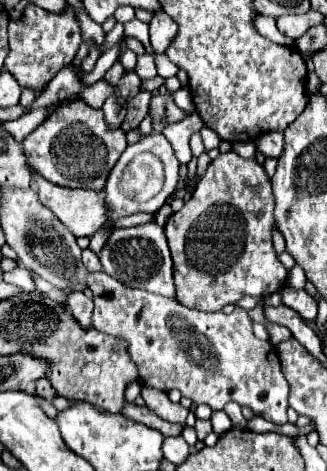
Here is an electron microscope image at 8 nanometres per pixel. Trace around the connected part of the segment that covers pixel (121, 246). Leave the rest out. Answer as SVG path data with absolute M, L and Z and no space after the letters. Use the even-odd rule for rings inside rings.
M156 222L114 230L112 236L108 238L108 244L100 252L100 262L106 274L114 276L116 280L130 288L148 290L162 296L174 296L176 292L170 248L164 236L164 228L158 226Z

